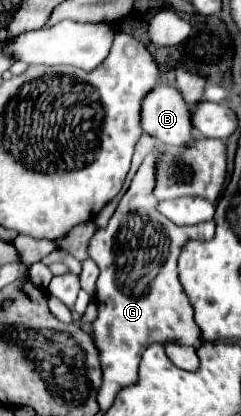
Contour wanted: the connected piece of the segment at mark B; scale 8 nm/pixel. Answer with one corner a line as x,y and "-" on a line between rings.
168,84
154,86
142,100
142,130
160,144
184,148
192,140
188,104
180,92

